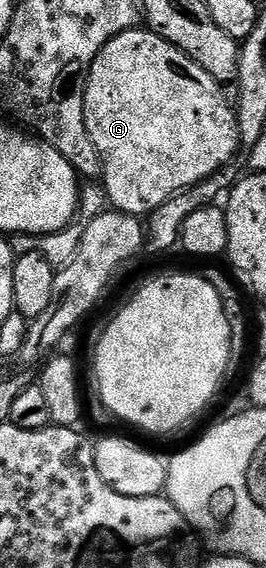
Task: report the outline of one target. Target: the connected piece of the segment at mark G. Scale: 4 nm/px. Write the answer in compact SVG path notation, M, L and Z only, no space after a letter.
M136 27L109 39L105 47L97 55L97 59L87 70L87 83L83 87L83 118L85 127L89 131L89 139L93 139L93 147L97 147L97 155L101 159L101 188L107 194L107 200L112 210L120 213L131 213L133 216L142 218L149 215L161 203L165 203L173 195L177 195L183 189L189 189L199 181L204 181L209 175L218 173L226 165L236 160L235 152L240 152L239 128L232 102L227 102L227 97L219 82L215 81L209 74L197 64L189 55L182 53L173 43L161 39L161 35L151 32L146 27Z

